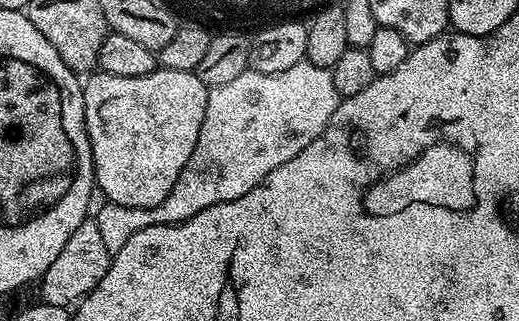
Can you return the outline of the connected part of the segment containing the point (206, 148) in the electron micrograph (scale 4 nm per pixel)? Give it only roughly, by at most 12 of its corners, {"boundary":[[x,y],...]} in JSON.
{"boundary":[[308,59],[209,87],[174,190],[94,212],[111,254],[250,194],[342,97]]}

